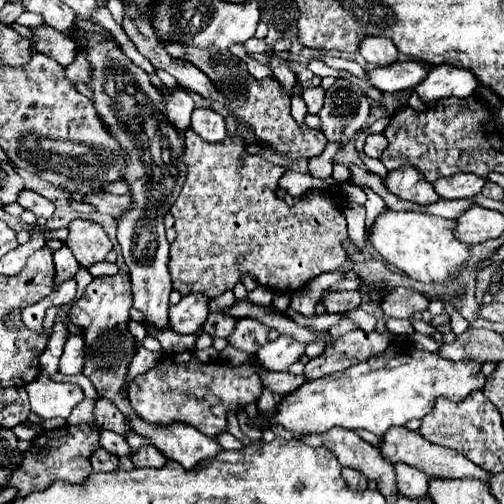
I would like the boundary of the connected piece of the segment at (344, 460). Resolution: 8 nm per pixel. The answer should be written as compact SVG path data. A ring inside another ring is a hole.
M340 431L340 433L322 433L322 435L304 435L300 437L310 447L326 447L332 451L342 467L356 467L368 479L374 479L378 491L388 499L388 503L396 503L398 487L394 465L388 463L380 455L380 451L368 445L356 431Z

